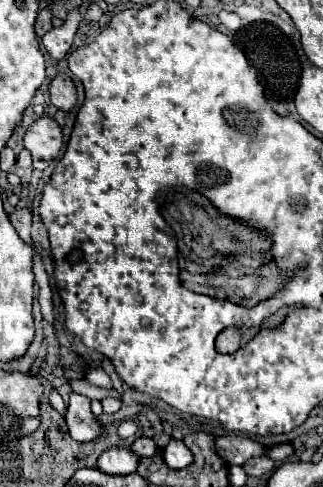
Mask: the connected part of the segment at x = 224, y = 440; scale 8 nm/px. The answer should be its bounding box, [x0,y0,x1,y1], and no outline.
[214,435,266,465]

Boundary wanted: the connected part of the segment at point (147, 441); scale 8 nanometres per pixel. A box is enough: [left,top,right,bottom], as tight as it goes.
[132,437,158,457]

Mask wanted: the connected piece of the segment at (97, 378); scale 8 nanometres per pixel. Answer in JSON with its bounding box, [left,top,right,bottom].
[86,368,113,389]

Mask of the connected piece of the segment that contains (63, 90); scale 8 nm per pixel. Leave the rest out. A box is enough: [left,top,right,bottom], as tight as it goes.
[48,73,76,111]

